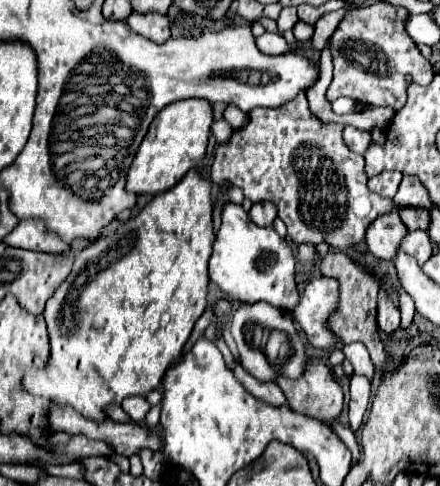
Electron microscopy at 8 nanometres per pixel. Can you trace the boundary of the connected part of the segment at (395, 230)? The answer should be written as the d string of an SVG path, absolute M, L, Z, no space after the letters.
M392 210L390 214L382 214L382 218L376 218L366 230L364 240L368 252L380 260L392 260L406 232L408 230L406 226L402 226L396 210Z

